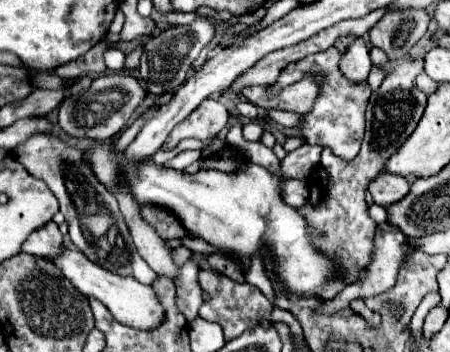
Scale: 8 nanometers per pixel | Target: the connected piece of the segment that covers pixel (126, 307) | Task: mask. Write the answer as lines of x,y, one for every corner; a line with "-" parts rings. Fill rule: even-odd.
61,248
59,254
55,258
51,258
51,262
61,270
61,274
85,296
93,296
99,298
109,310
111,314
133,328
141,328
141,330
151,330
157,328
163,320
163,308
159,304
159,300
155,298
155,292
151,290
151,286
145,286
141,282
137,282
131,276
119,276
113,274
109,270
103,270
99,264
91,262
83,252
79,252
77,248

